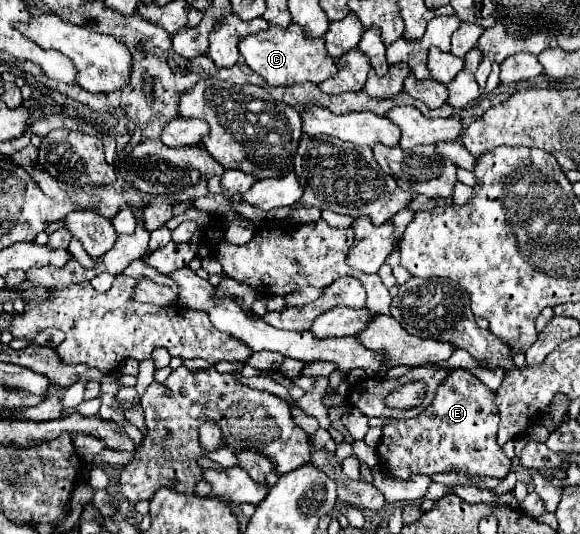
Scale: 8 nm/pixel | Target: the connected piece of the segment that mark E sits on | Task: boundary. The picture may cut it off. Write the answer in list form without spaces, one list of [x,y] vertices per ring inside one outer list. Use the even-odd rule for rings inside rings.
[[[453,369],[443,383],[437,385],[435,397],[427,411],[411,419],[385,419],[383,437],[377,447],[379,461],[385,463],[385,471],[395,479],[409,479],[423,473],[457,471],[479,477],[507,477],[511,461],[497,445],[499,411],[495,393],[485,387],[467,369]],[[425,413],[431,413],[429,417]]]

